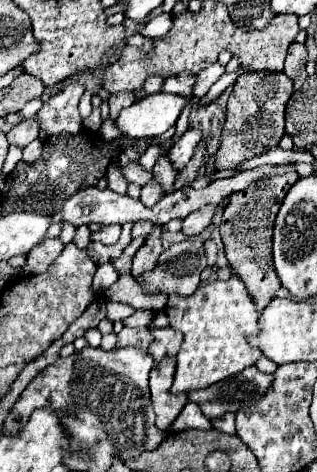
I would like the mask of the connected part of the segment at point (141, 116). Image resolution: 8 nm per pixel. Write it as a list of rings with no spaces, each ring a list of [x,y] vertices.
[[[155,93],[137,99],[133,105],[123,109],[115,119],[115,127],[123,137],[149,139],[163,135],[179,119],[187,99],[171,93]]]

